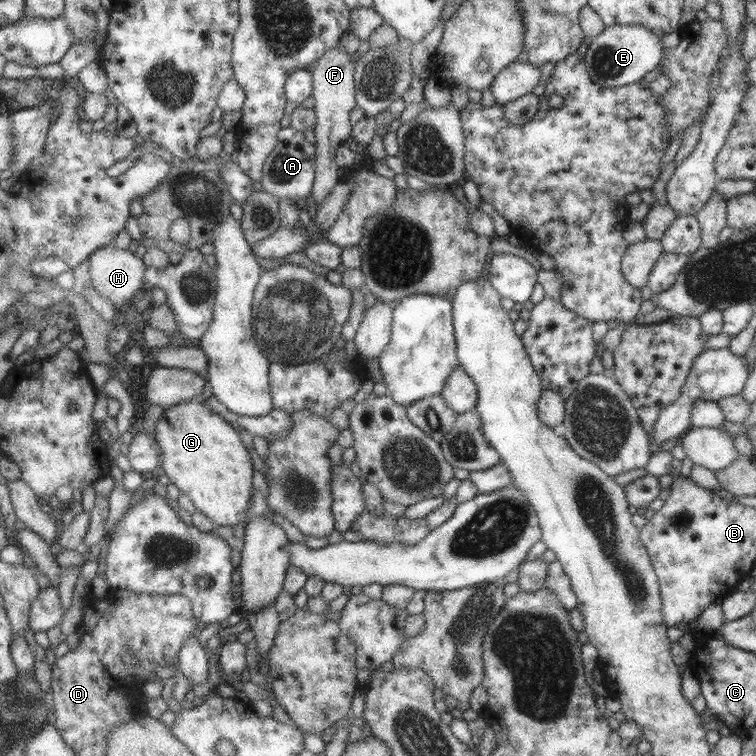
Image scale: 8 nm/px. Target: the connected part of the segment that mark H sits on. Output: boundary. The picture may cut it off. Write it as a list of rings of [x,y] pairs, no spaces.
[[[114,242],[96,250],[90,256],[93,288],[105,299],[109,299],[119,310],[125,309],[132,301],[144,293],[146,270],[149,263],[144,257],[133,254],[132,248],[119,248]]]

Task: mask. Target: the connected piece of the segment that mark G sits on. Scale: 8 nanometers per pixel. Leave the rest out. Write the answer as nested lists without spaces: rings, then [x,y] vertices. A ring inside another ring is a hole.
[[[200,398],[165,409],[156,424],[164,454],[162,472],[188,495],[199,512],[218,526],[245,526],[253,496],[253,460],[231,422],[215,414]]]

